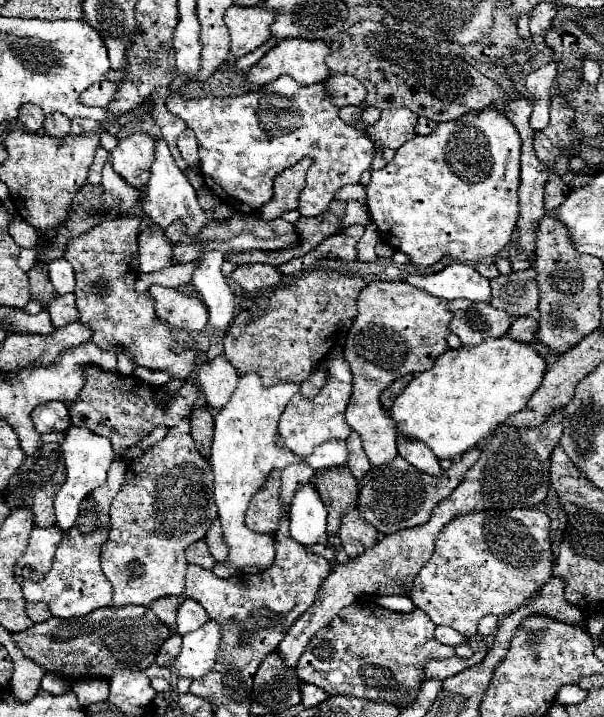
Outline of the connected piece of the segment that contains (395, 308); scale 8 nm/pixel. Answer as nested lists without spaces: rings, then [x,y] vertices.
[[[371,281],[361,291],[359,301],[357,301],[358,313],[353,325],[346,333],[343,348],[343,356],[353,373],[353,395],[351,395],[345,415],[347,415],[349,427],[359,433],[359,437],[363,441],[363,449],[365,449],[371,465],[375,465],[375,467],[383,465],[387,461],[393,461],[393,457],[397,455],[397,445],[395,445],[397,429],[395,429],[395,423],[391,421],[391,417],[381,407],[379,393],[389,383],[393,383],[395,379],[399,379],[407,373],[421,373],[421,371],[431,369],[433,361],[449,349],[445,343],[445,337],[449,335],[449,329],[447,329],[449,321],[453,319],[455,311],[467,309],[467,307],[469,307],[467,299],[455,299],[455,301],[439,299],[421,289],[413,289],[409,283],[403,283],[403,281]]]

